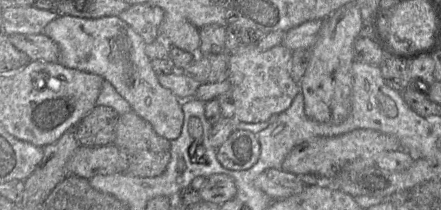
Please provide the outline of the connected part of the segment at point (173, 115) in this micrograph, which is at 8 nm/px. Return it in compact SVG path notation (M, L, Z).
M62 16L49 22L42 33L59 46L58 63L68 68L99 75L104 81L113 85L115 90L129 103L131 110L150 123L159 136L170 141L179 137L184 121L181 108L182 101L169 89L159 84L157 76L151 67L151 59L145 54L146 43L140 35L118 16L105 16L95 19Z

